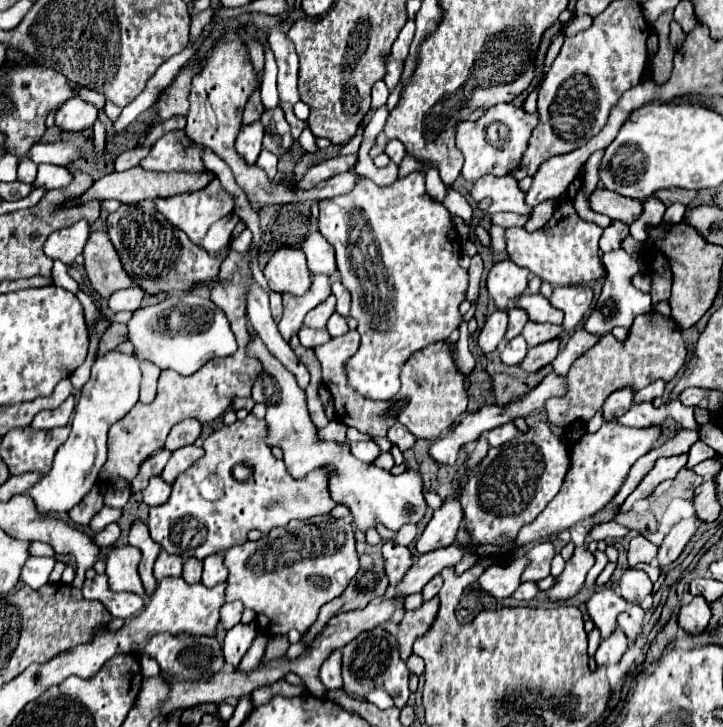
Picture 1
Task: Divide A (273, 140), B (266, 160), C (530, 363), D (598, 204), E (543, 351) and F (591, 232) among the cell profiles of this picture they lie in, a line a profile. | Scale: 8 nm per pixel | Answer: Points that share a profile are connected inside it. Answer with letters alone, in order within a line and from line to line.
A
B
C E
D
F

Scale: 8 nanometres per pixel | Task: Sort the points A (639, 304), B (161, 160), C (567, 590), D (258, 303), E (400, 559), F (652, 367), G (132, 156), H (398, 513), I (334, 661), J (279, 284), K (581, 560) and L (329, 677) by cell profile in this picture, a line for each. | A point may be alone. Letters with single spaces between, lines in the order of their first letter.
A
B
C K
D
E
F
G
H
I L
J

